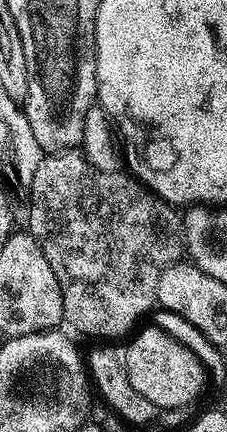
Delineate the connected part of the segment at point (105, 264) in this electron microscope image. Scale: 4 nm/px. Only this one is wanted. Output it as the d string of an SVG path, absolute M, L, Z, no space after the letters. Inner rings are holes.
M65 152L62 154L45 153L41 157L39 164L31 167L32 174L32 199L28 202L28 226L27 233L33 234L46 256L50 260L50 268L54 268L54 276L58 276L58 288L62 288L62 308L64 309L64 322L72 325L80 334L89 334L92 340L120 340L120 337L147 312L151 306L157 305L156 289L160 273L170 262L177 261L185 253L184 240L179 229L168 226L164 230L164 235L160 238L160 222L156 219L156 206L158 199L139 177L131 173L119 174L115 168L101 169L93 165L83 153Z

